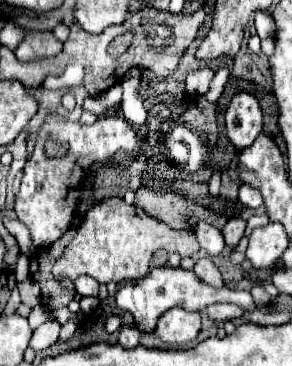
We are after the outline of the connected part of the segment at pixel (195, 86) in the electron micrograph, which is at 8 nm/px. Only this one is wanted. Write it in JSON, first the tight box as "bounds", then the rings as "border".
{"bounds":[185,68,213,96],"border":[[[201,68],[197,72],[191,72],[187,78],[185,78],[185,90],[189,94],[199,94],[203,96],[211,84],[211,78],[213,78],[213,70],[211,68]]]}

